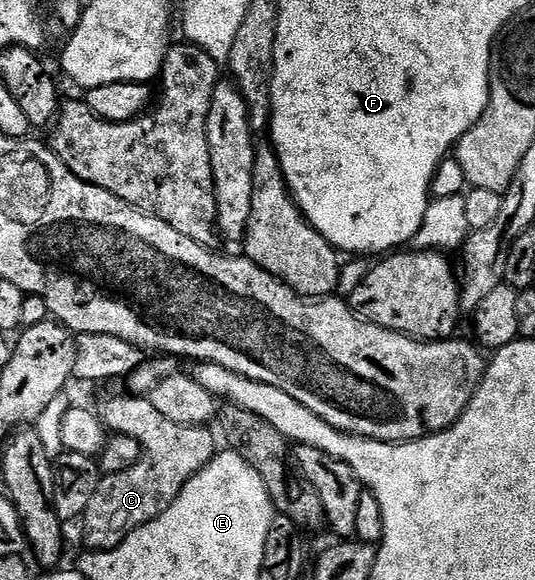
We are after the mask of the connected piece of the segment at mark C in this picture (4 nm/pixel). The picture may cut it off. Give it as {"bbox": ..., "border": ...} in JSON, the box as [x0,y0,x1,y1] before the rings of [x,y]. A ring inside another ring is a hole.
{"bbox":[81,395,217,553],"border":[[[143,395],[111,397],[97,406],[97,414],[112,434],[132,437],[139,441],[141,456],[129,471],[100,476],[97,491],[81,518],[83,541],[88,550],[108,553],[115,549],[137,527],[157,519],[181,495],[181,487],[193,479],[212,459],[217,446],[210,428],[202,425],[182,425],[165,419],[157,407]]]}

